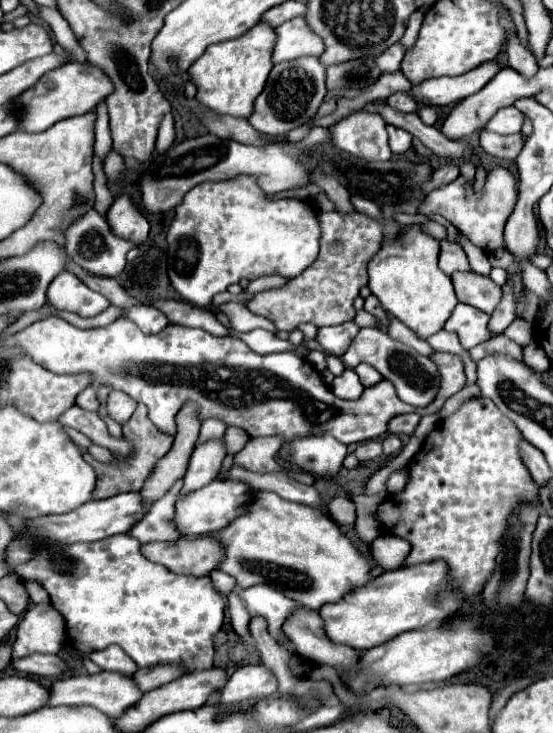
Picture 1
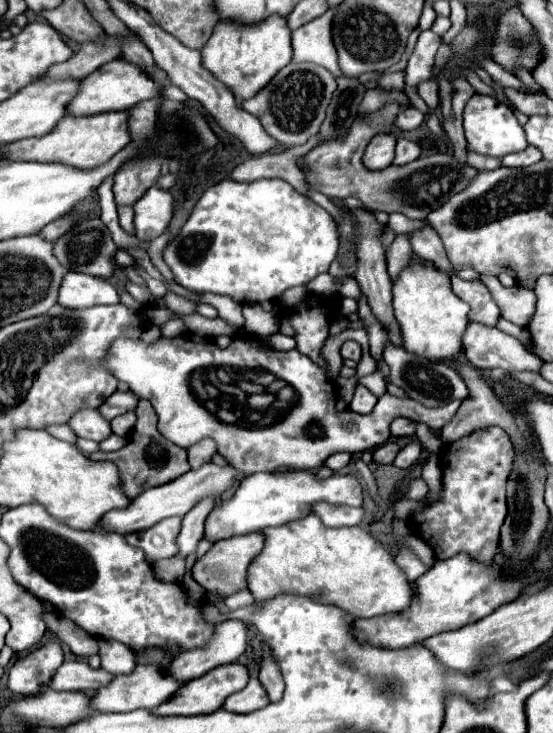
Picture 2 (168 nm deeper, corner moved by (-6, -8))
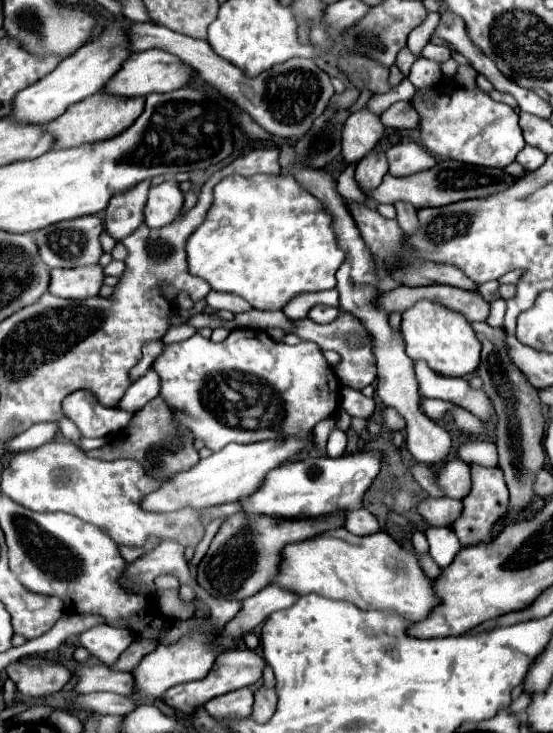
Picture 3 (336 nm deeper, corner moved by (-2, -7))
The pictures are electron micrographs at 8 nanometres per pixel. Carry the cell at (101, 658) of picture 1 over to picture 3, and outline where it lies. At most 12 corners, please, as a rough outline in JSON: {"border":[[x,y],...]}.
{"border":[[108,625],[80,635],[80,645],[110,667],[134,637]]}

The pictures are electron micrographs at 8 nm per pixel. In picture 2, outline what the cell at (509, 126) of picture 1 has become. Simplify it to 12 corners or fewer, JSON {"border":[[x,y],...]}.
{"border":[[488,94],[466,102],[466,150],[504,158],[528,146],[514,112]]}

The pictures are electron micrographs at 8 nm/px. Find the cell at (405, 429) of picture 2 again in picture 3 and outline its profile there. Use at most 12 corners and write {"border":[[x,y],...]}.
{"border":[[394,407],[384,409],[384,425],[402,431],[406,421]]}

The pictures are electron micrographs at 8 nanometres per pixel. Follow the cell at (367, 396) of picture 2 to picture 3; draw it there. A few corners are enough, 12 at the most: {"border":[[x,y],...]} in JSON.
{"border":[[342,387],[340,407],[352,417],[368,419],[376,407],[372,397]]}

